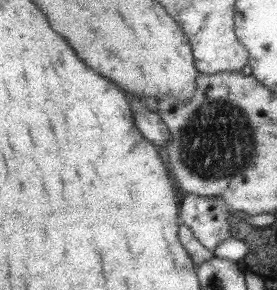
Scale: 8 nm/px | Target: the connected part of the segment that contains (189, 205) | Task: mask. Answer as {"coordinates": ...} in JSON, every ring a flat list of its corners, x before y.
{"coordinates":[[186,194,182,199,182,223,206,249,213,250,230,237,228,215,230,209,219,197]]}

